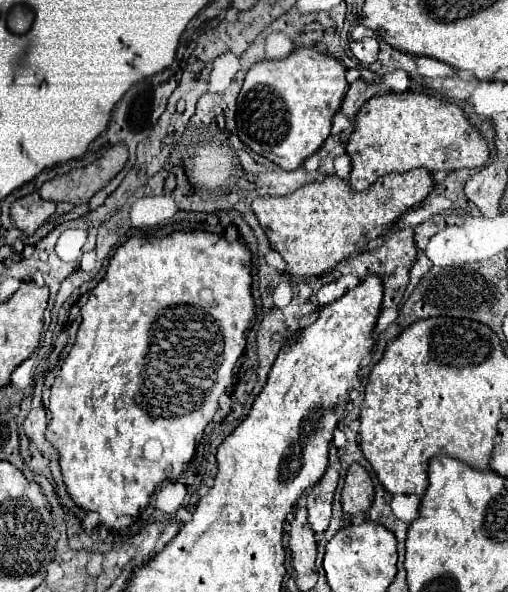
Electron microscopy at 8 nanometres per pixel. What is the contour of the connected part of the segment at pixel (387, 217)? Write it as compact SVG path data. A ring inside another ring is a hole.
M426 169L384 175L360 193L352 191L346 179L328 175L286 197L258 197L252 203L252 209L268 235L272 249L288 263L286 273L294 279L304 279L328 273L350 255L362 253L370 241L376 241L388 227L396 225L406 211L420 205L432 189L432 173Z

